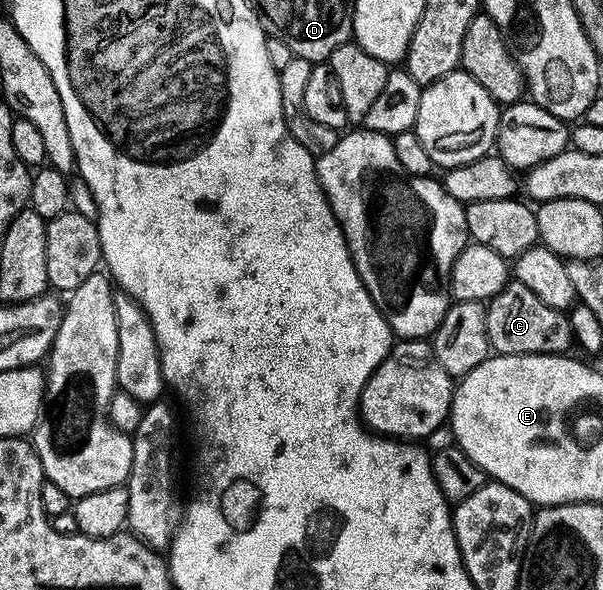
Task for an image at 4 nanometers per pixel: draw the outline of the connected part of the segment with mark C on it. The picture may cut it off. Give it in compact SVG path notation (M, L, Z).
M512 279L493 299L486 301L485 326L492 349L500 356L557 356L572 347L571 321L567 312L545 306L533 290Z

